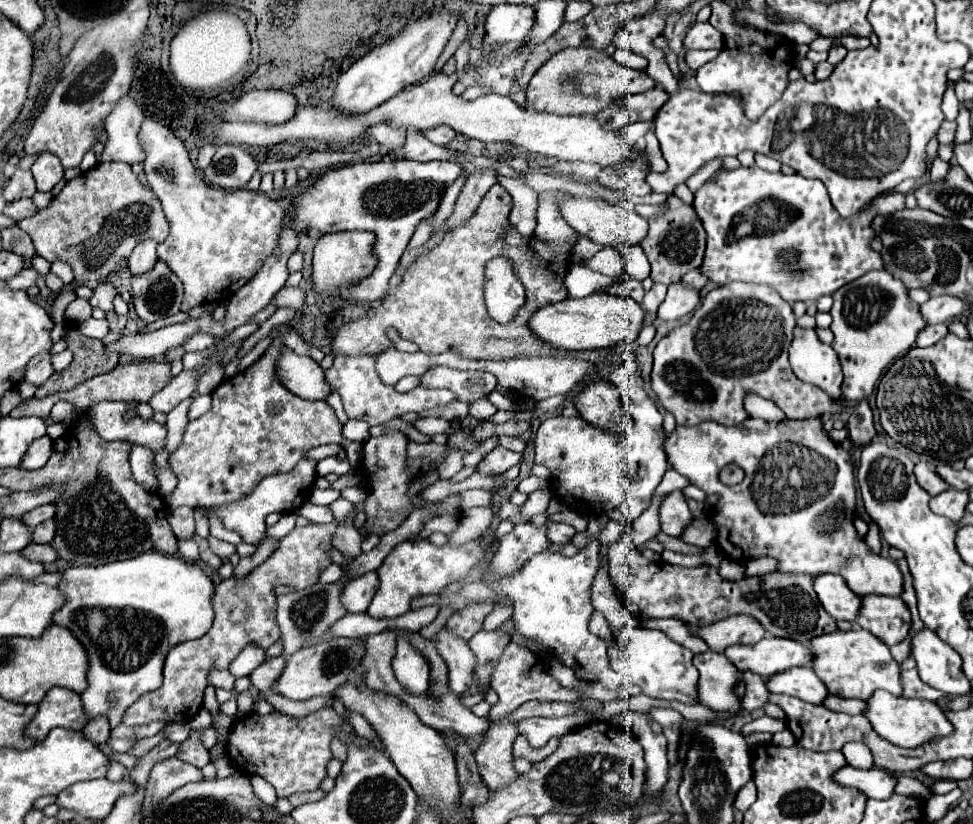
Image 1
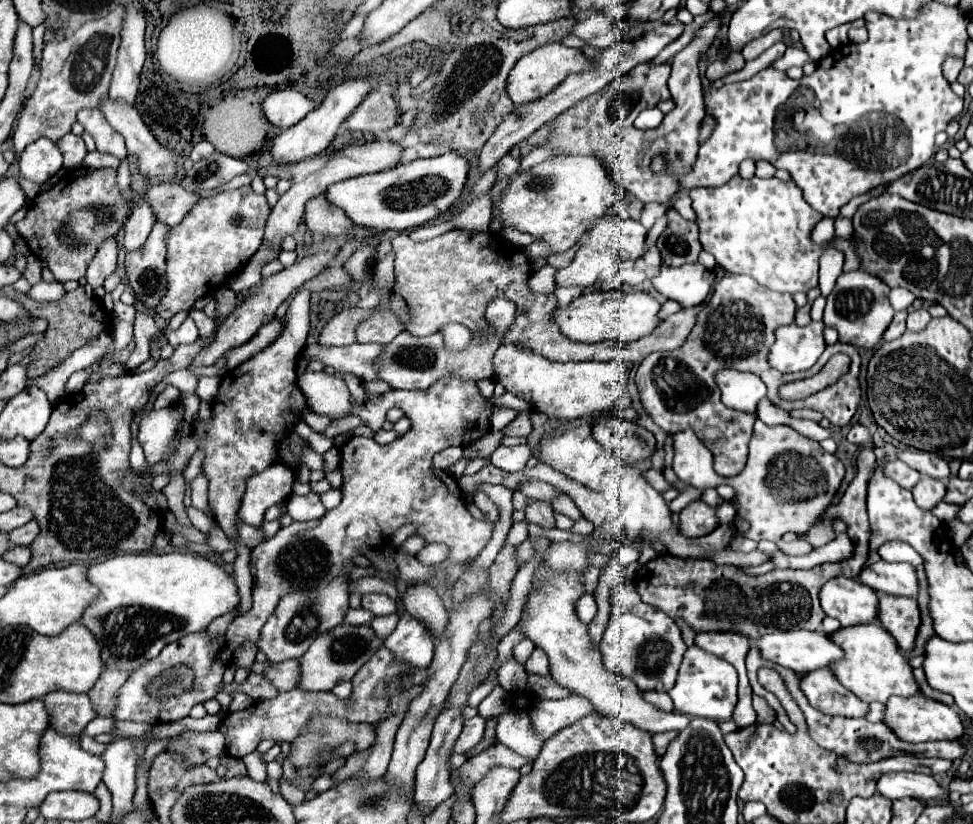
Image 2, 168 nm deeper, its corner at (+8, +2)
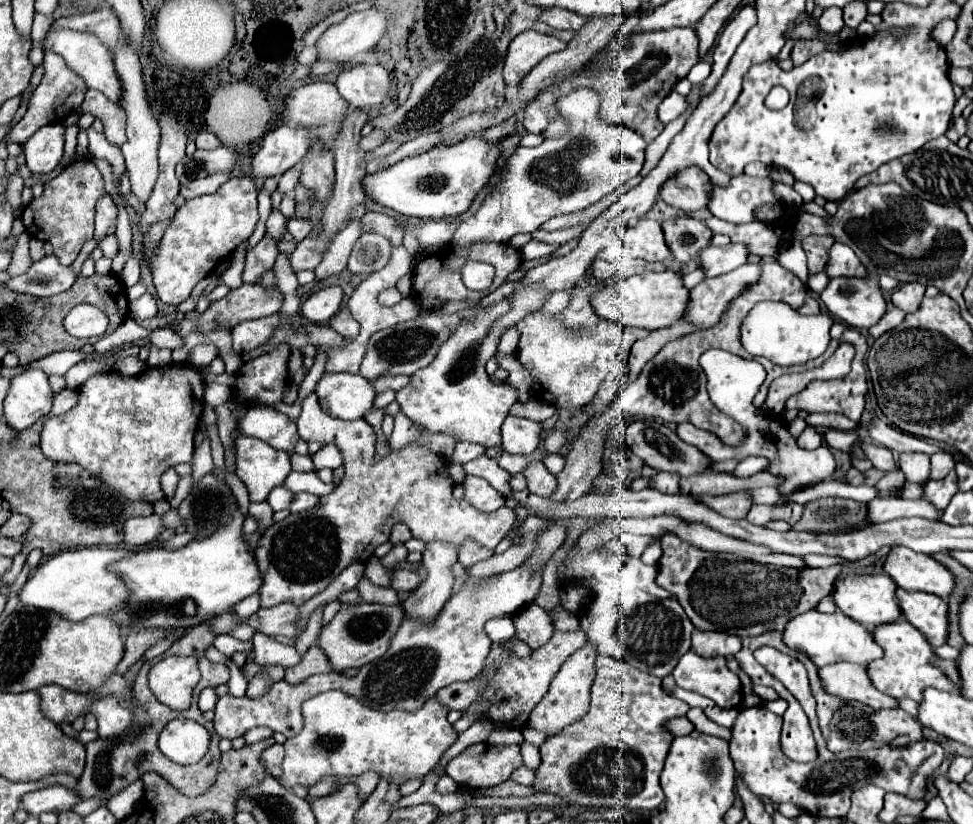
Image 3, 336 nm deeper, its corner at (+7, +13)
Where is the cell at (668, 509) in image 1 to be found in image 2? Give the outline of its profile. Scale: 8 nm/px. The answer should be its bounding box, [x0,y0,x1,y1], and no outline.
[680,500,718,538]

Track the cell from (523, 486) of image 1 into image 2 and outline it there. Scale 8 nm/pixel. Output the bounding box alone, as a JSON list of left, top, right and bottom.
[490,444,532,472]

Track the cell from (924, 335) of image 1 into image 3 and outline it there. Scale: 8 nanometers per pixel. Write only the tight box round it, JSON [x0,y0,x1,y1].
[891,283,925,313]

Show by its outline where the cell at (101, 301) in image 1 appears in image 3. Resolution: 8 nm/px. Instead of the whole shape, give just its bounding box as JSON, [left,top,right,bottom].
[95,195,117,239]

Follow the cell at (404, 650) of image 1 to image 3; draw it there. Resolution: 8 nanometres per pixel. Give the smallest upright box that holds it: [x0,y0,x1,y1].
[403,543,457,621]

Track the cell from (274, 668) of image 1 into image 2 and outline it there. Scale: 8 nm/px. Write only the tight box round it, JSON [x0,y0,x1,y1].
[264,660,298,692]

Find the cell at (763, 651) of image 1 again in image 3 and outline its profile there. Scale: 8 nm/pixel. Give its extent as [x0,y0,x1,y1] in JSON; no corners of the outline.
[783,609,883,667]

